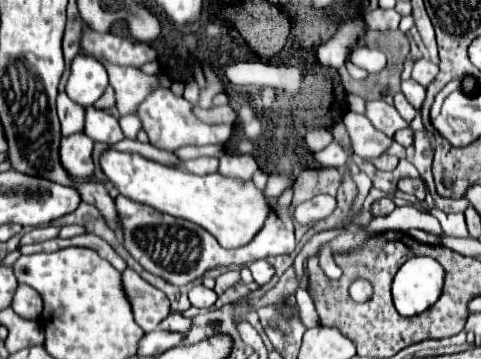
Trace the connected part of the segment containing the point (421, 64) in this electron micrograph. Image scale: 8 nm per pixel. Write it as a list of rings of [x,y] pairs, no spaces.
[[[419,58],[415,64],[413,64],[413,78],[421,84],[421,86],[429,86],[429,82],[437,76],[439,68],[437,64],[433,64],[431,60],[425,60],[425,58]]]

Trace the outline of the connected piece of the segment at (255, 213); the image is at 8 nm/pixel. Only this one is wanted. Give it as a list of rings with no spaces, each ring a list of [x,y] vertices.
[[[115,150],[103,152],[101,168],[107,180],[119,190],[119,194],[139,204],[147,204],[159,212],[203,226],[217,238],[223,248],[239,248],[251,242],[269,214],[269,202],[265,200],[263,192],[253,184],[253,180],[227,178],[219,172],[199,176],[147,160],[137,152]]]

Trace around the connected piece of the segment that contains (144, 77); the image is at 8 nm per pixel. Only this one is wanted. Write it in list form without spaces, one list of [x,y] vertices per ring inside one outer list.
[[[97,58],[107,74],[109,74],[109,80],[111,80],[111,86],[115,90],[115,96],[117,96],[117,110],[119,110],[119,116],[129,116],[129,114],[135,114],[139,104],[147,98],[147,94],[153,90],[153,88],[159,87],[158,74],[145,74],[141,72],[139,68],[131,68],[131,66],[117,66],[113,62],[107,62],[105,58]]]

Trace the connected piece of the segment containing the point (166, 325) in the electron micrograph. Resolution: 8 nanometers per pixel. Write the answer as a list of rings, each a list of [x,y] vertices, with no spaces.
[[[169,314],[169,316],[159,324],[159,328],[169,330],[169,332],[183,332],[183,330],[189,328],[189,324],[191,324],[189,318],[185,320],[181,314]]]

